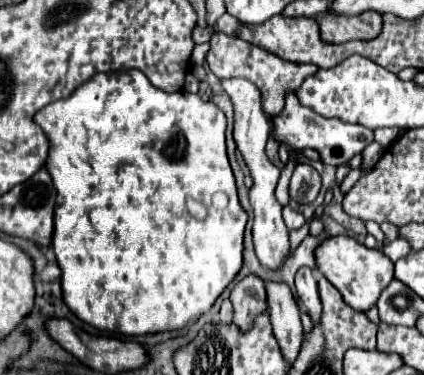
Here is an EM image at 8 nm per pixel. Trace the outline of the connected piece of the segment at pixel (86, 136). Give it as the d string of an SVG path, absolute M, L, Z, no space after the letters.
M130 69L130 71L120 71L120 73L94 75L92 79L76 87L70 93L70 97L54 101L42 111L38 111L36 123L48 133L48 139L52 143L50 155L46 159L46 169L50 171L54 187L58 191L56 209L54 209L52 247L56 251L56 259L62 269L64 303L70 307L70 311L80 321L96 327L98 331L110 331L110 333L122 333L122 335L148 335L148 333L176 331L186 325L192 325L204 313L208 313L214 301L222 295L222 291L228 287L228 283L238 275L242 267L244 229L248 221L248 213L242 209L238 201L234 175L232 175L228 155L226 155L226 117L224 113L212 101L204 101L198 95L192 95L186 91L166 95L164 91L158 91L146 79L146 75L142 75L142 71Z

